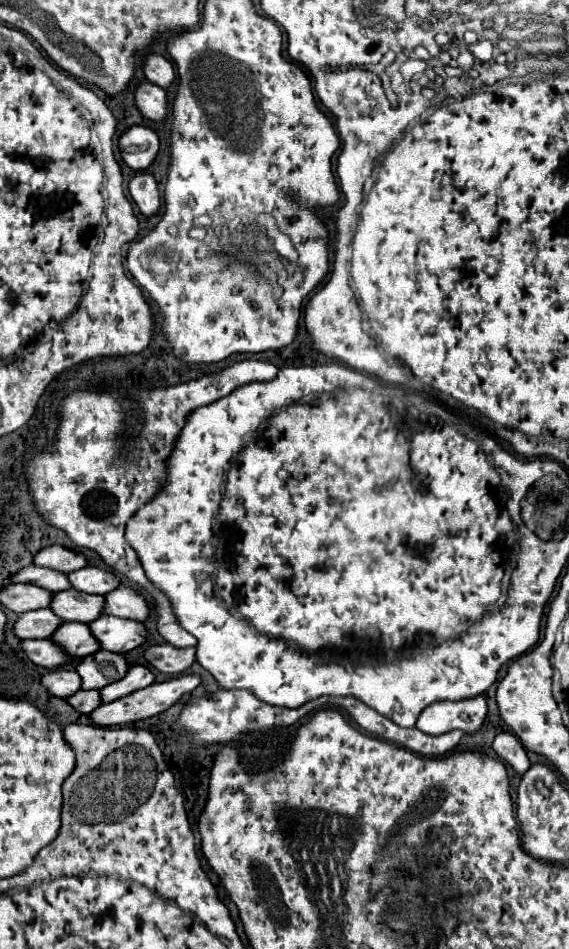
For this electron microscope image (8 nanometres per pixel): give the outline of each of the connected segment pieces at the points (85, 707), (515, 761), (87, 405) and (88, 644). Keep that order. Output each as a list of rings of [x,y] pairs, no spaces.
[[[80,691],[80,693],[74,693],[72,697],[66,699],[70,705],[74,705],[76,711],[80,713],[86,713],[90,715],[94,709],[98,709],[102,705],[102,699],[100,699],[100,691]]]
[[[508,731],[498,733],[496,739],[494,739],[494,743],[492,743],[492,747],[518,773],[524,773],[530,767],[530,761],[526,757],[526,749],[524,749],[522,741],[514,733],[508,733]]]
[[[240,361],[218,373],[204,375],[182,385],[140,391],[140,407],[146,413],[146,423],[134,443],[134,451],[124,461],[120,459],[116,443],[116,435],[122,431],[126,419],[118,393],[74,391],[60,405],[62,419],[56,433],[56,445],[50,451],[36,453],[34,459],[26,465],[30,491],[40,515],[54,527],[64,529],[78,547],[96,551],[116,573],[126,575],[128,579],[142,585],[154,599],[158,631],[172,645],[194,647],[196,637],[180,627],[170,599],[146,577],[136,551],[130,547],[130,543],[126,543],[126,523],[144,503],[156,497],[162,485],[166,485],[164,479],[168,477],[168,457],[172,455],[176,439],[194,409],[214,403],[246,383],[270,381],[276,375],[278,369],[272,363]]]
[[[64,623],[56,633],[52,635],[52,641],[56,641],[62,649],[66,649],[74,657],[86,657],[90,653],[100,651],[100,643],[96,637],[92,637],[92,631],[88,625],[80,623]]]

